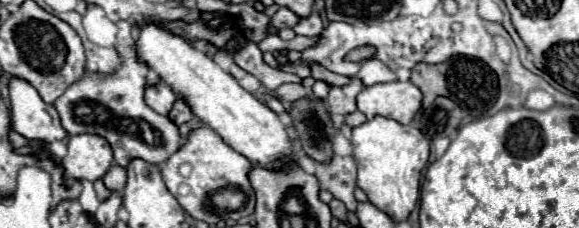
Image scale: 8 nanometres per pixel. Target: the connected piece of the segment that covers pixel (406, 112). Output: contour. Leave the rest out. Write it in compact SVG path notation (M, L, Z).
M411 81L377 83L357 95L357 109L373 119L377 115L409 125L421 107L421 91Z

